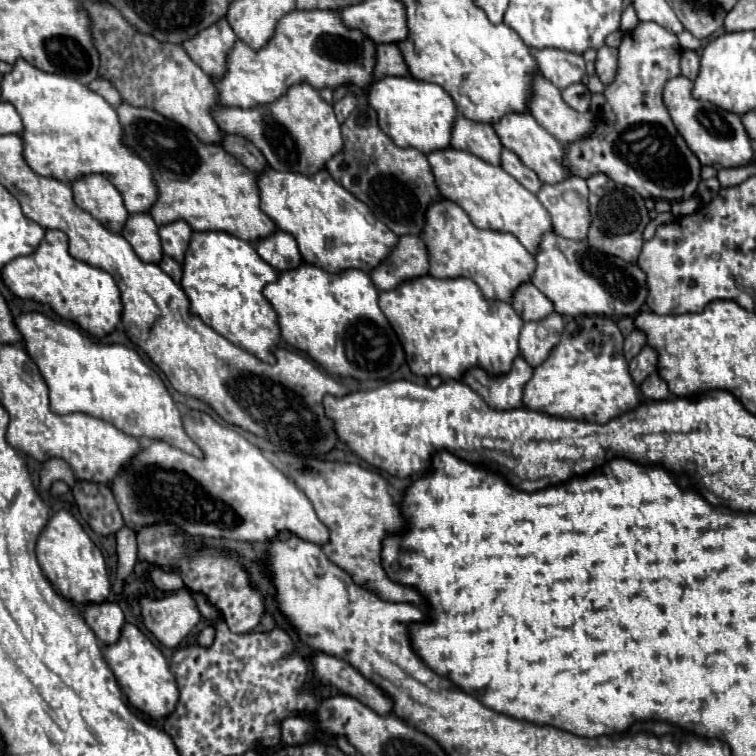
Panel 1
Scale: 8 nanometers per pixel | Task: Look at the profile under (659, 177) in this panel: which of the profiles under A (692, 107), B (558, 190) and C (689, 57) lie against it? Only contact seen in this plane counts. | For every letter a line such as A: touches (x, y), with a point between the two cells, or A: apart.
A: touches (673, 123)
B: touches (578, 176)
C: touches (679, 62)

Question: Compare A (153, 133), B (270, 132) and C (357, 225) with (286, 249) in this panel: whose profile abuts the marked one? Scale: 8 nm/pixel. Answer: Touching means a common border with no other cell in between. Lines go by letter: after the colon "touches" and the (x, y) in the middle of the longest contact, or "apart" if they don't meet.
A: touches (264, 236)
B: apart
C: touches (295, 242)

